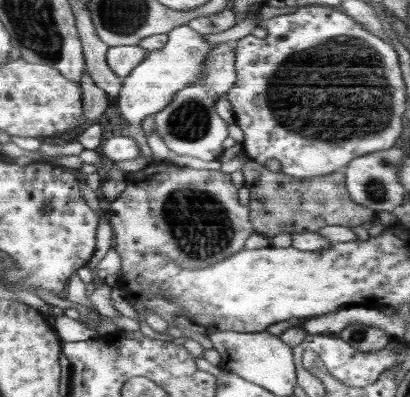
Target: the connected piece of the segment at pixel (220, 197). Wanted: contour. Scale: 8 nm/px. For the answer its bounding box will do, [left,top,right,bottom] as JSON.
[108,161,255,278]

